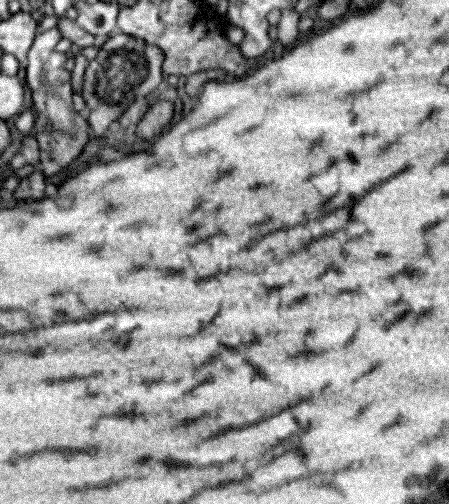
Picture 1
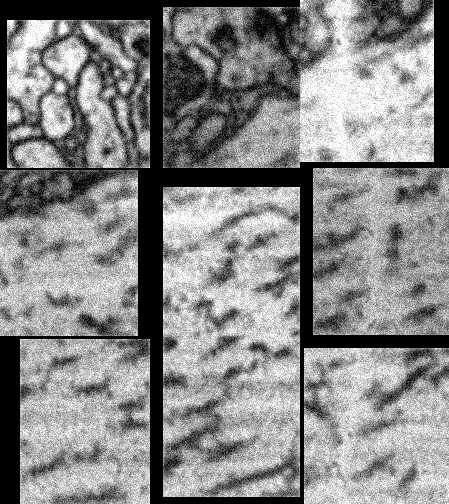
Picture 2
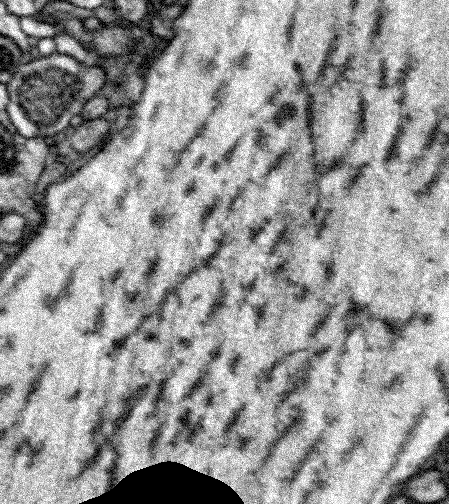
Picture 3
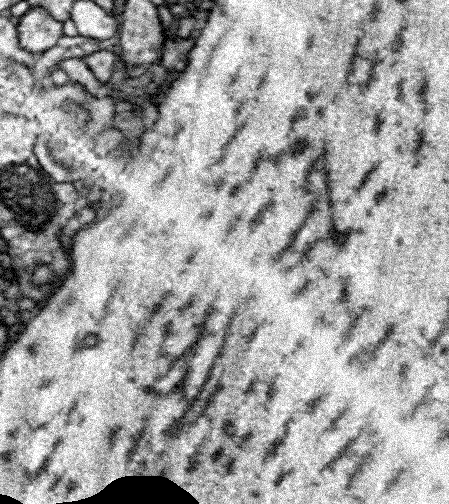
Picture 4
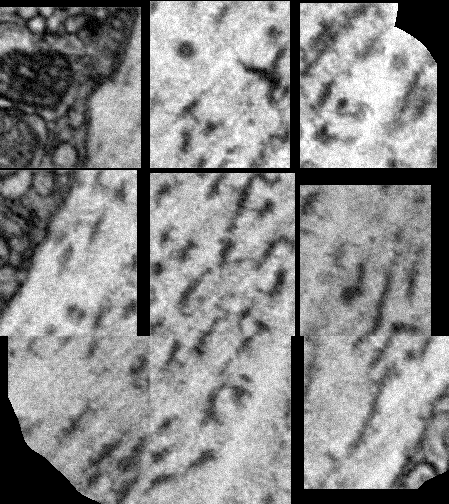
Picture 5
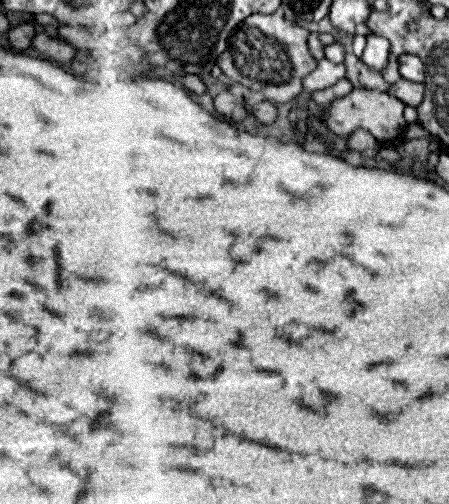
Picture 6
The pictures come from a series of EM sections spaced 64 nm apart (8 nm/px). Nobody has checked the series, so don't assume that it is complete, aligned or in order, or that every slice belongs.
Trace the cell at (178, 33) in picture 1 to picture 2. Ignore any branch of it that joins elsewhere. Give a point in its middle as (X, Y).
(245, 42)

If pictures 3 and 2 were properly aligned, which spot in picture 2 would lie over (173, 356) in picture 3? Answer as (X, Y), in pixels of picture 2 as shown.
(413, 254)

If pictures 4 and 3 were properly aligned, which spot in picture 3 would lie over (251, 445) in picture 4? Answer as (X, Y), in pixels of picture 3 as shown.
(223, 398)

